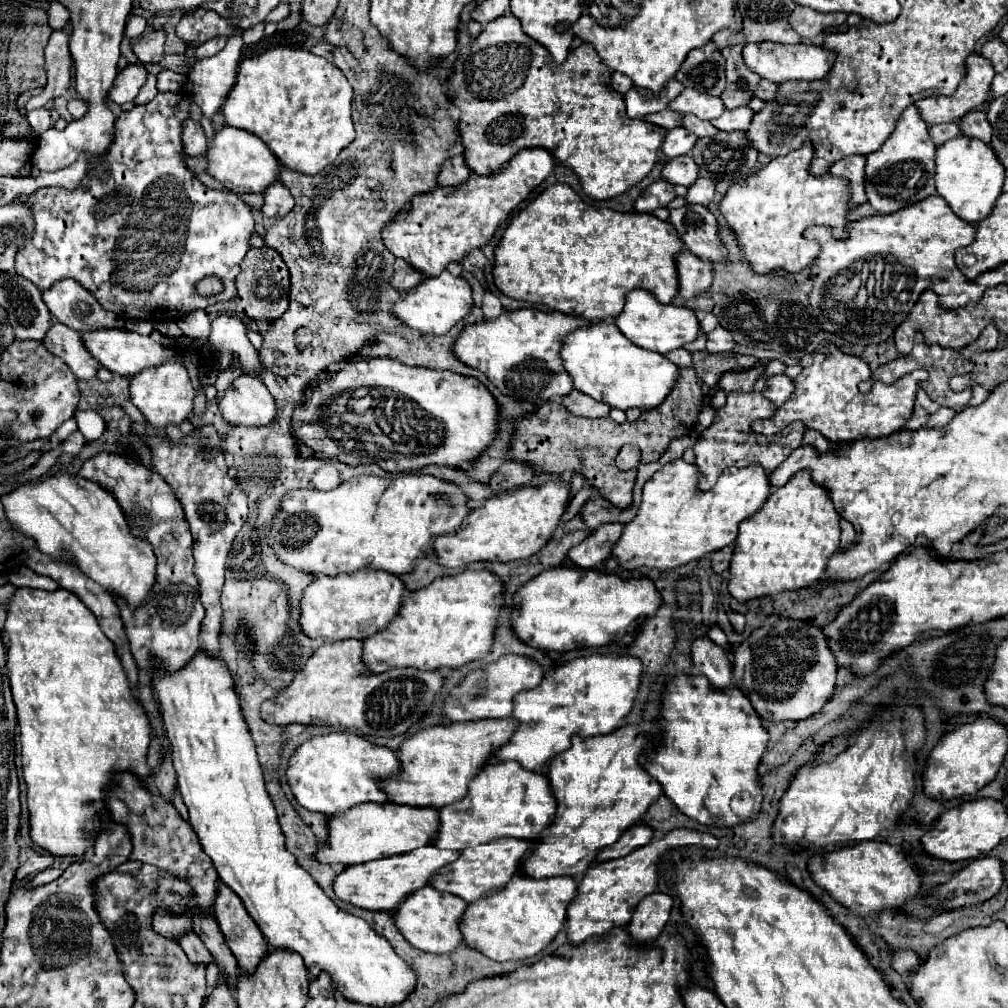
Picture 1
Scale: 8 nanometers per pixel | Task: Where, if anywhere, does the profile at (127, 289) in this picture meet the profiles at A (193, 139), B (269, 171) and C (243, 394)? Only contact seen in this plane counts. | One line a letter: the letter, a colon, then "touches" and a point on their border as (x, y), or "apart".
A: touches (180, 136)
B: touches (235, 193)
C: apart

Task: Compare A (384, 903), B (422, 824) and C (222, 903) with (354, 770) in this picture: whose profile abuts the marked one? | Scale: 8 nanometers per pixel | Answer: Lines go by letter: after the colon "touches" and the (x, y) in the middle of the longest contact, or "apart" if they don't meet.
A: apart
B: touches (356, 806)
C: apart

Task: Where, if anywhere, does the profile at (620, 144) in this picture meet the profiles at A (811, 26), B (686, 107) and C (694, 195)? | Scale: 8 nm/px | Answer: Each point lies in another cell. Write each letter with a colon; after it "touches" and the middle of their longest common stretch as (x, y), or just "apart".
A: apart
B: apart
C: apart

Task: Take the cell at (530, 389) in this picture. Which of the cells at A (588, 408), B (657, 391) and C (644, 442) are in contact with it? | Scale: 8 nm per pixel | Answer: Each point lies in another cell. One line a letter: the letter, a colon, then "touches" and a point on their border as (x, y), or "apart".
A: touches (568, 393)
B: touches (560, 355)
C: touches (547, 401)

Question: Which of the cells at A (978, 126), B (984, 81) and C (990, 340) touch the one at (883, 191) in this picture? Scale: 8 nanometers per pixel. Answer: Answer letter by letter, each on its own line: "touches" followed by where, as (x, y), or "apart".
A: apart
B: touches (920, 115)
C: apart

